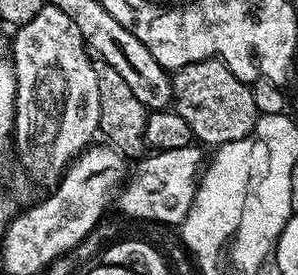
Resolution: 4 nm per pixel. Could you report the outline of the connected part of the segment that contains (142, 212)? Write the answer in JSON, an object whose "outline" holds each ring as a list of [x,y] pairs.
{"outline":[[[187,144],[182,146],[182,150],[153,151],[145,155],[119,189],[121,210],[132,220],[148,220],[167,226],[183,224],[196,197],[196,185],[206,164],[206,156],[199,150],[199,147]]]}

